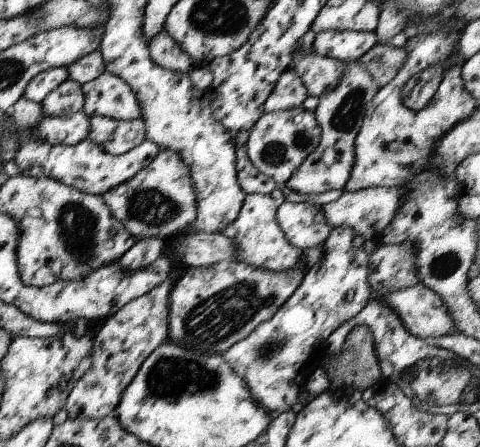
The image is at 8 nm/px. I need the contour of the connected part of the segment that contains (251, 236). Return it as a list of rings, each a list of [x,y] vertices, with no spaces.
[[[253,193],[246,195],[238,219],[222,232],[236,246],[235,262],[245,263],[256,269],[267,269],[274,273],[295,269],[307,272],[310,266],[301,258],[304,250],[294,247],[279,228],[276,219],[278,208],[279,204],[270,194]]]

